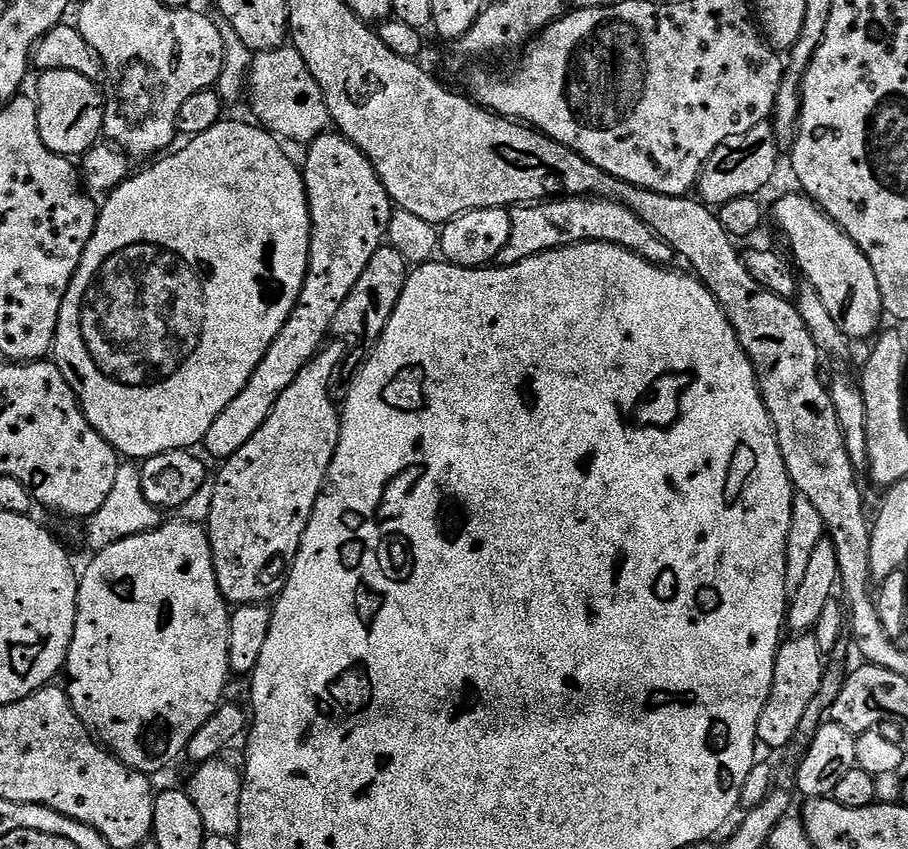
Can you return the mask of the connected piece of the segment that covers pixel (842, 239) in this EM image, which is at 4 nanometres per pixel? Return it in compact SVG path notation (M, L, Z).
M795 195L784 196L776 204L776 224L784 231L784 236L788 239L789 246L792 247L793 257L791 256L791 259L794 261L795 267L801 273L804 271L808 275L805 276L807 283L812 284L818 290L827 313L830 314L830 318L834 318L834 322L837 323L838 330L842 334L847 336L850 341L868 340L875 337L881 331L880 316L885 315L885 310L882 294L878 290L878 278L874 278L874 270L870 266L866 254L862 254L858 245L809 196Z

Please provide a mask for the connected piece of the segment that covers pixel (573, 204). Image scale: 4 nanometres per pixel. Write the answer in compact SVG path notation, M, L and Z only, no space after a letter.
M570 196L567 198L552 198L547 202L533 202L527 206L516 206L511 209L510 218L510 242L497 254L495 263L500 266L514 266L526 258L534 258L543 252L549 252L555 248L565 248L571 244L621 244L626 250L638 254L643 260L661 266L671 265L674 260L672 248L638 214L634 214L625 204L619 204L613 200L599 198L585 198L582 196Z

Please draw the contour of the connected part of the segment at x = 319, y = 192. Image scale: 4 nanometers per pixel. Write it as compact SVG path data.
M335 130L317 137L307 145L306 151L308 157L304 164L302 160L302 171L312 219L306 282L290 318L286 318L286 326L282 326L278 338L270 342L270 350L266 350L262 362L258 362L258 370L250 374L250 382L246 382L242 394L238 394L238 398L214 418L214 426L206 430L203 451L208 451L217 462L238 454L238 450L258 434L286 386L290 386L325 347L334 318L338 318L338 310L342 310L342 302L346 302L350 290L358 286L358 278L362 278L362 270L370 266L370 258L386 244L394 205L366 154Z

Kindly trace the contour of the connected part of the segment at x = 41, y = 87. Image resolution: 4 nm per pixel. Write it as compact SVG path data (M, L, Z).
M50 70L49 72L40 72L38 78L40 81L36 84L34 99L36 109L38 110L38 130L42 134L42 142L54 154L66 156L69 158L83 157L85 152L95 148L101 139L104 130L104 101L105 97L96 87L97 81L86 78L74 70Z

